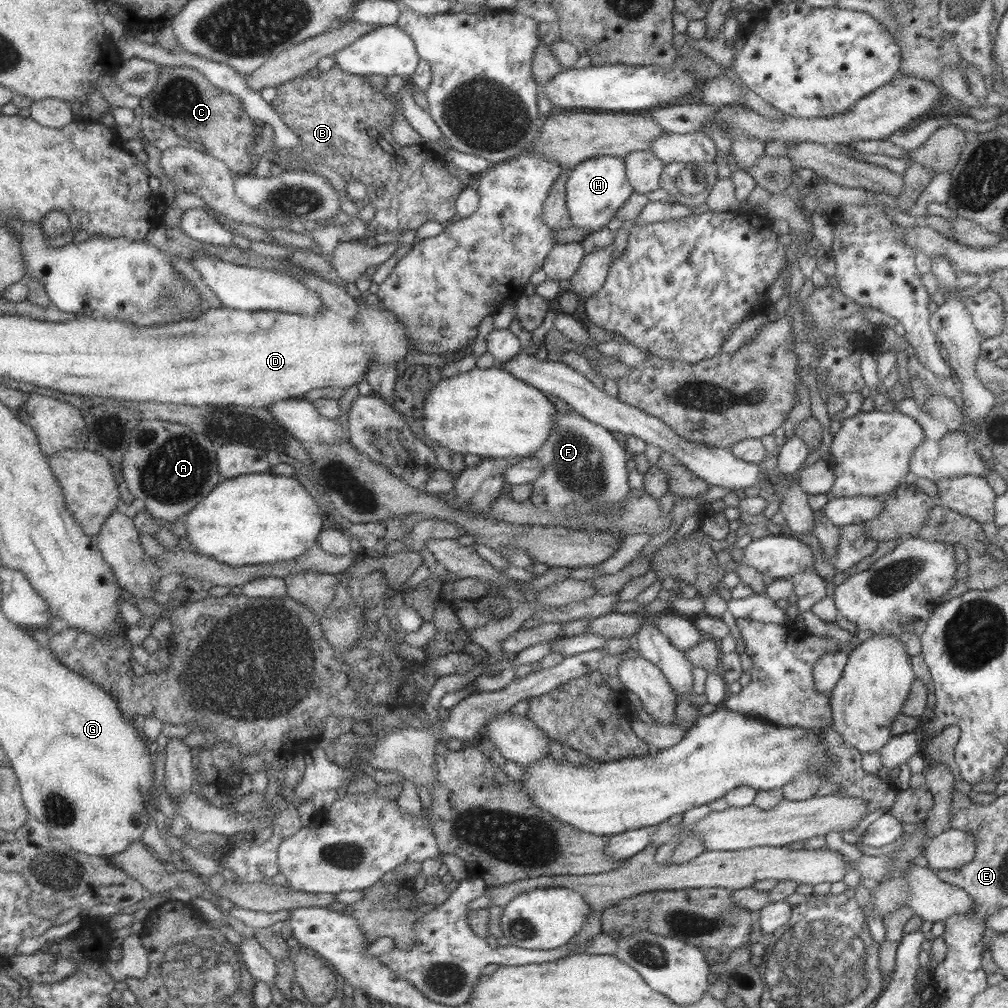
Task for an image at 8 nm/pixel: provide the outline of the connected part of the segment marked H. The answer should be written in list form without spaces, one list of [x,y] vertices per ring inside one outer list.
[[[595,156],[583,160],[569,170],[568,174],[565,187],[566,207],[572,226],[588,230],[588,234],[606,226],[634,191],[626,179],[623,160],[613,156]]]

